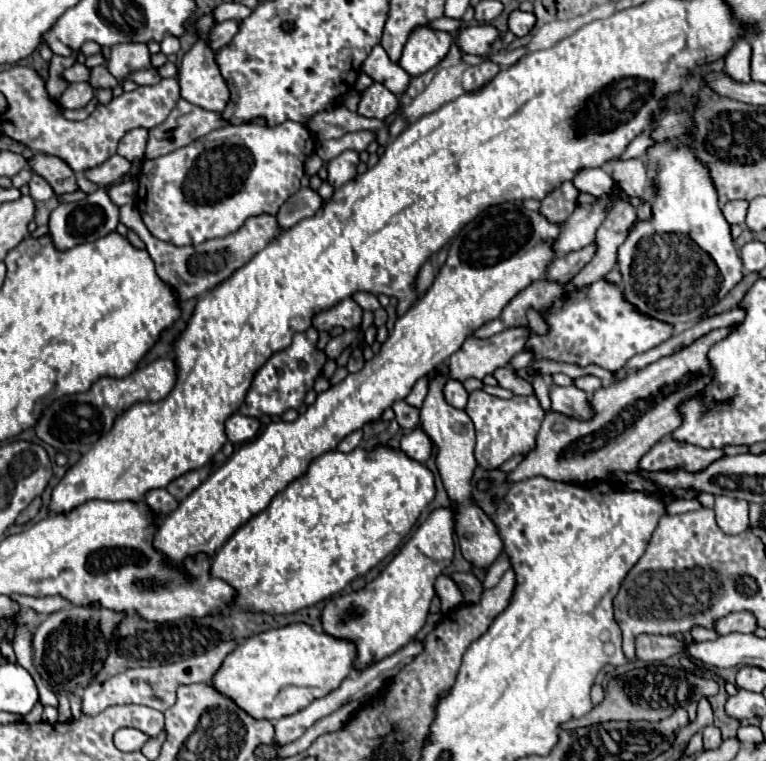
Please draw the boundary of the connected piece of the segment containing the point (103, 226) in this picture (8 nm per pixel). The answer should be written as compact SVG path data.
M99 188L97 192L89 194L87 198L79 200L79 202L71 202L71 204L59 204L51 214L49 214L49 232L47 236L51 238L53 246L61 252L75 248L79 244L85 242L95 242L111 232L117 230L119 224L119 206L111 202L109 194L105 192L105 188Z

